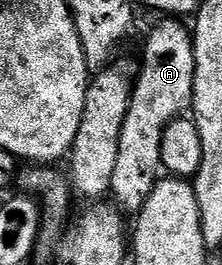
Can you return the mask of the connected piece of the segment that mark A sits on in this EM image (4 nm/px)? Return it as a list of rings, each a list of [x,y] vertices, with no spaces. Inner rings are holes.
[[[168,16],[160,22],[148,34],[148,39],[144,42],[144,59],[140,62],[140,74],[135,75],[132,88],[132,99],[130,108],[126,112],[126,120],[122,124],[122,140],[118,144],[118,164],[114,167],[112,177],[111,197],[115,205],[121,211],[135,216],[146,204],[150,192],[155,188],[156,183],[162,177],[162,140],[164,130],[174,119],[181,117],[192,105],[192,93],[194,92],[194,44],[192,43],[192,32],[187,25],[183,26],[183,21],[175,17]]]

